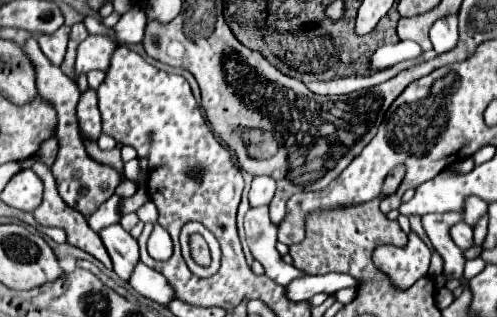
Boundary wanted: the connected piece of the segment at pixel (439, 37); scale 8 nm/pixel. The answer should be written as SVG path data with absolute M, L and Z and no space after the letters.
M457 16L441 18L431 26L431 42L437 54L453 50L457 46L457 40Z

